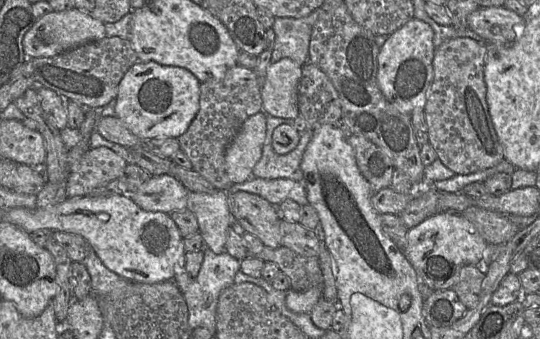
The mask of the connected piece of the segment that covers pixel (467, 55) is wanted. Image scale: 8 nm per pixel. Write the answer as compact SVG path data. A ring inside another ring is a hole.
M469 37L448 39L434 50L433 81L424 107L429 143L455 174L486 170L504 159L486 100L484 64L487 45Z

